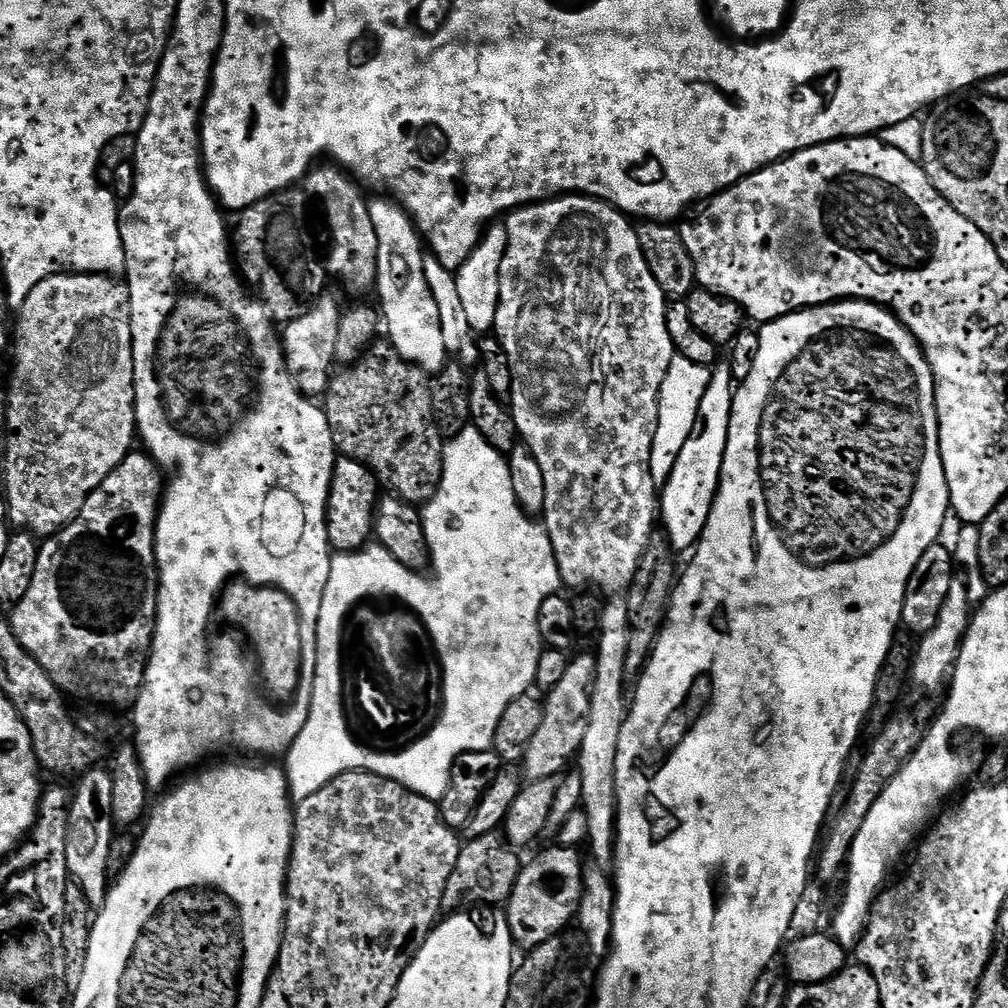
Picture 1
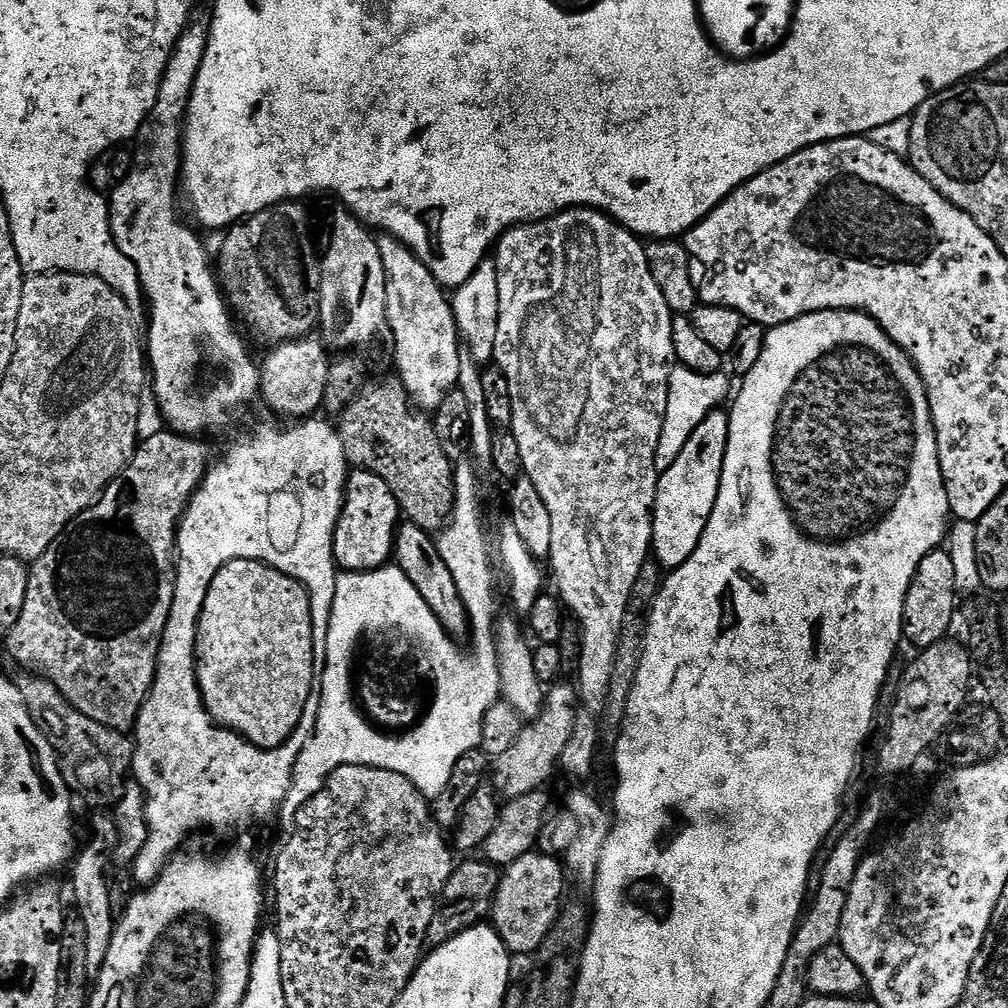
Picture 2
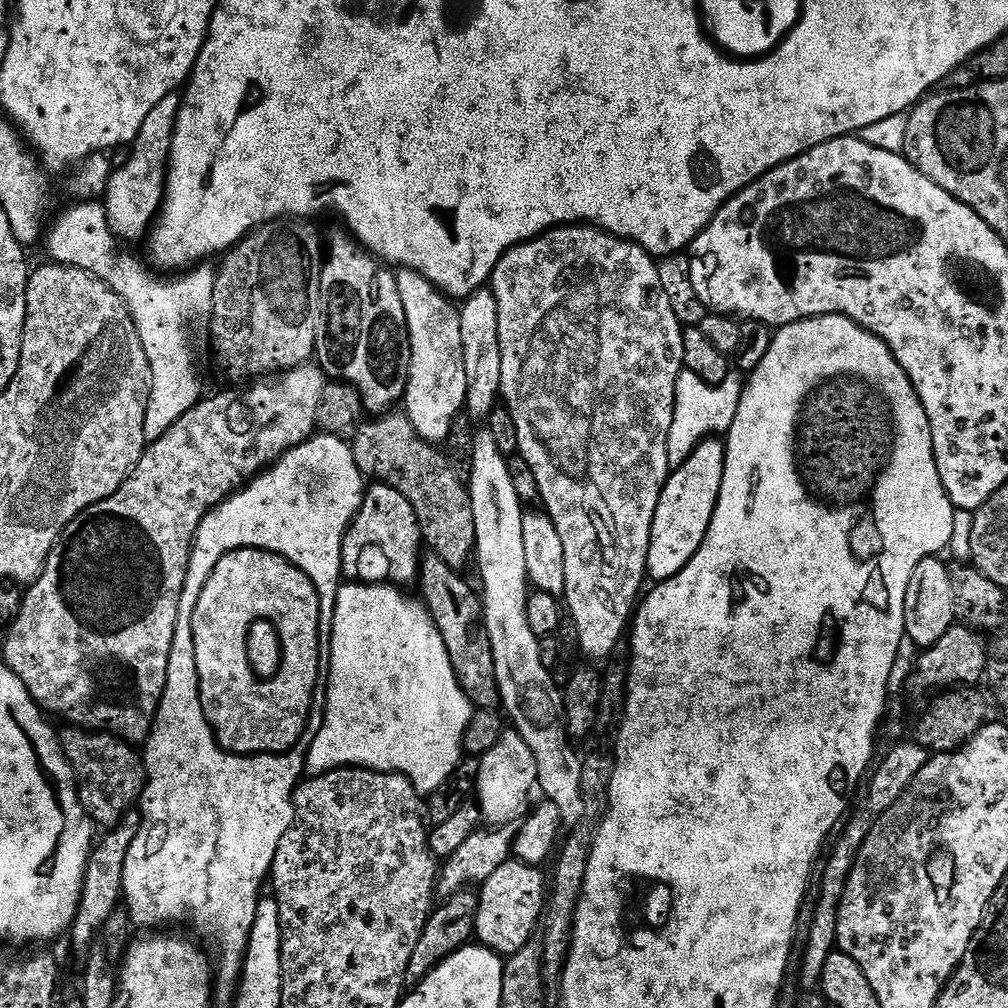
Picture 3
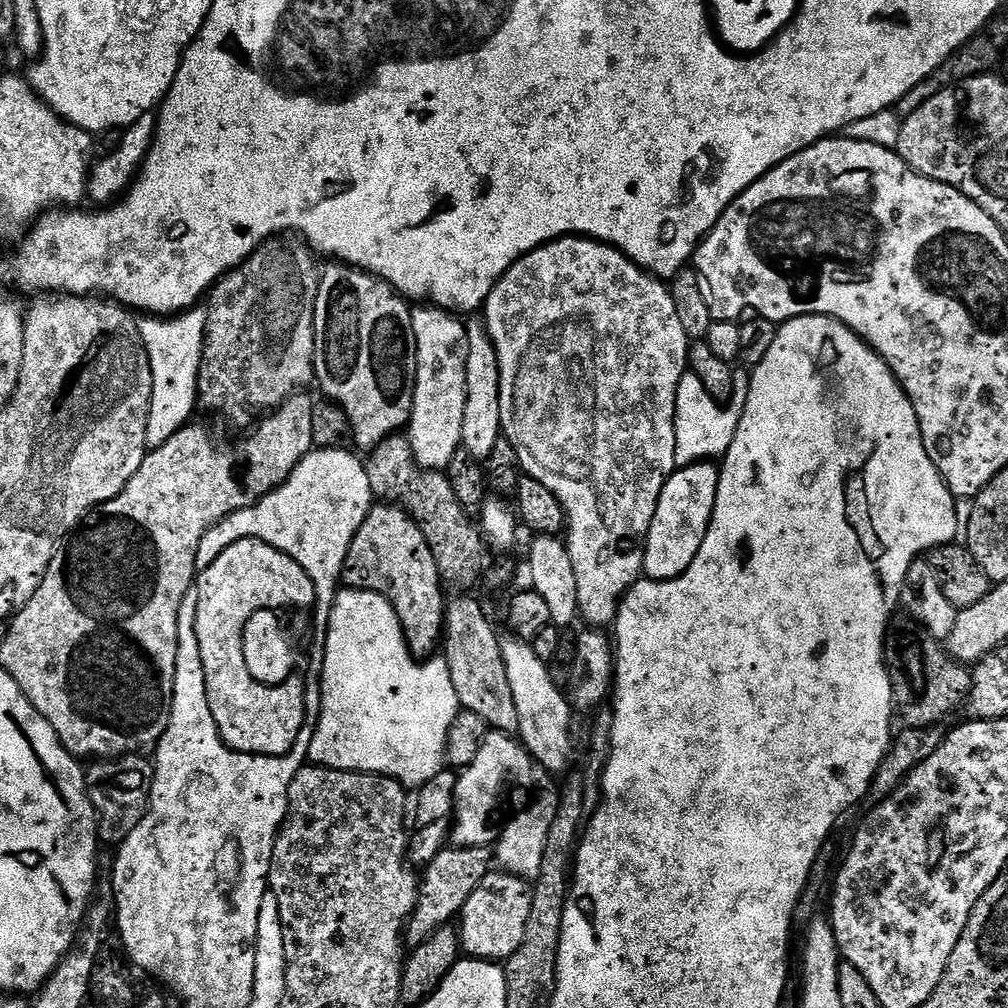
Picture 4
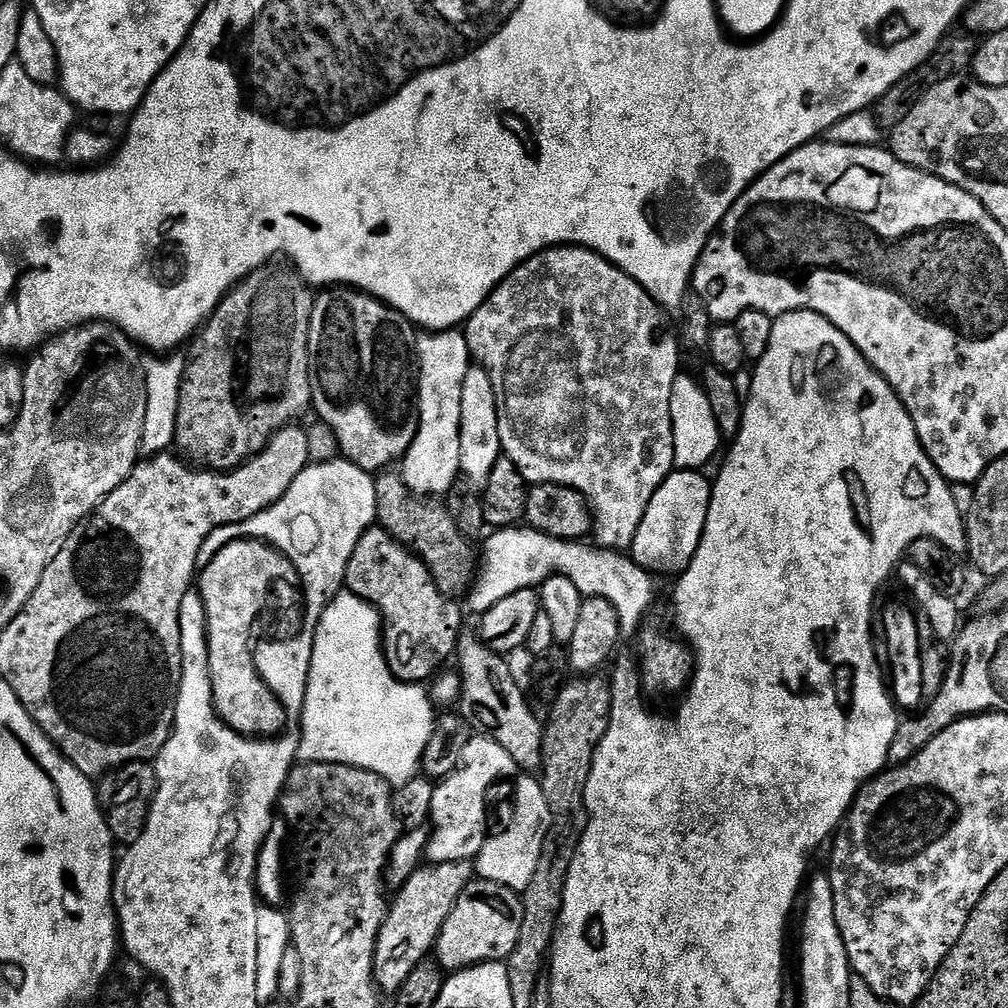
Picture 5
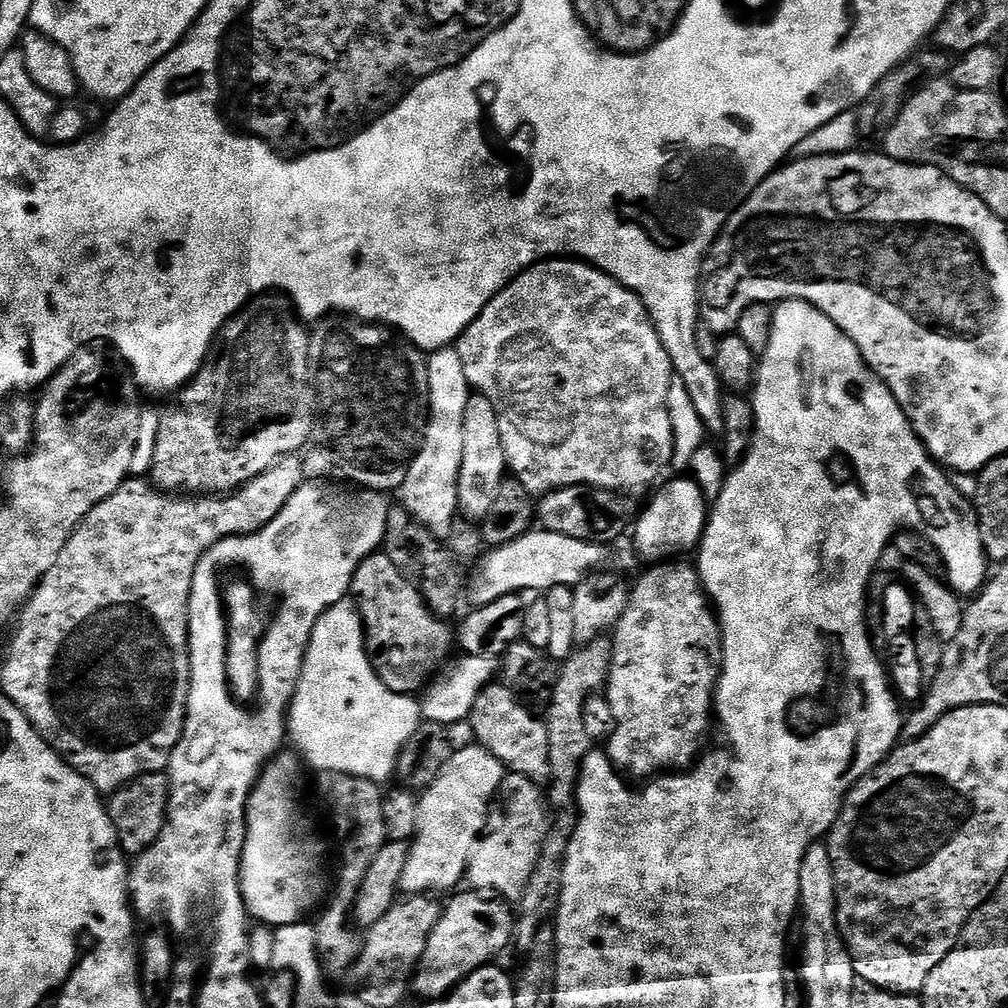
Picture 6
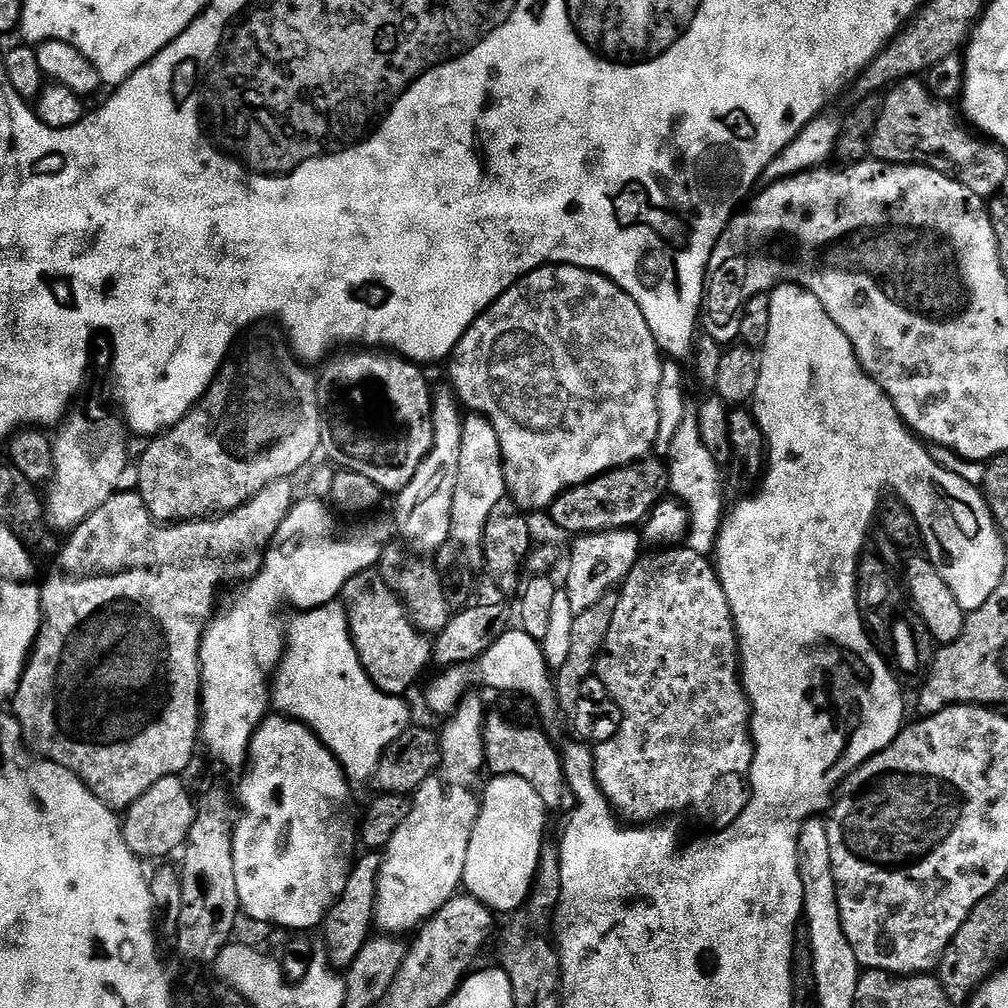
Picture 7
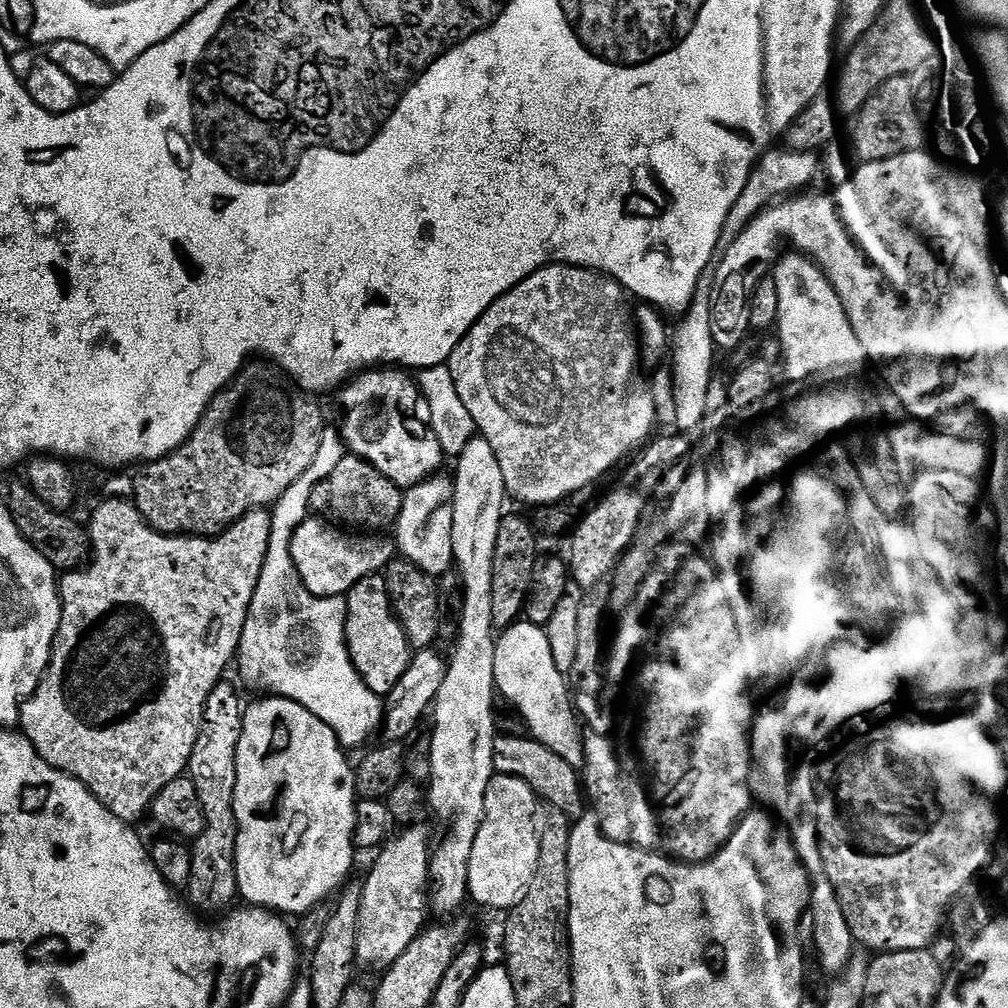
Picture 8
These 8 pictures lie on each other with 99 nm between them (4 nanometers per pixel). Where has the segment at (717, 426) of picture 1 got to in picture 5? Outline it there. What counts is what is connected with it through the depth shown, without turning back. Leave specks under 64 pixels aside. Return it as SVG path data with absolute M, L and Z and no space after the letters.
M676 470L669 473L655 492L654 498L647 504L630 549L631 559L644 571L650 574L678 574L687 567L697 552L704 536L709 502L712 498L711 481L707 481L702 475L704 474L696 470Z

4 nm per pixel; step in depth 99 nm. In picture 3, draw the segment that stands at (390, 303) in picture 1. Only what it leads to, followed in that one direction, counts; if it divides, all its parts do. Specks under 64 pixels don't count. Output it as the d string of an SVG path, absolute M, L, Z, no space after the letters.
M400 268L396 272L398 294L402 294L402 306L406 310L406 322L410 334L410 374L408 389L402 401L408 420L418 434L430 444L443 445L448 437L452 420L466 408L466 362L462 354L462 322L460 308L422 274L412 268Z

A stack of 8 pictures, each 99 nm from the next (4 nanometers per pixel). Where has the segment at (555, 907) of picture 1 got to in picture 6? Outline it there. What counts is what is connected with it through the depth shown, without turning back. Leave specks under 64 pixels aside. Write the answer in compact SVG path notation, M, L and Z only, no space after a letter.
M476 890L468 892L457 891L449 904L443 905L438 926L430 930L430 938L426 942L426 950L418 962L410 985L413 993L417 992L424 1000L439 1001L447 997L452 989L457 988L470 974L474 974L480 968L489 967L495 956L500 956L507 950L508 944L514 940L514 908L511 903L500 898L489 898Z

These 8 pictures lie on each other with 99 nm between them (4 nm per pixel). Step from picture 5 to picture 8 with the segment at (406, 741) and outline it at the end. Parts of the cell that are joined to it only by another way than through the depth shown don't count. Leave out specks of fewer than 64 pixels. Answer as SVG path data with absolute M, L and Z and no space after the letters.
M325 430L320 435L320 445L318 446L318 454L314 454L314 462L310 462L310 470L306 470L306 474L302 474L302 478L298 478L298 482L294 482L294 486L290 486L290 490L286 490L286 494L282 494L282 498L277 500L271 509L272 529L270 530L270 546L266 550L266 562L262 566L262 574L258 578L258 586L254 590L254 598L250 602L250 610L246 618L246 626L242 630L242 638L240 639L240 651L238 653L238 665L240 664L240 676L252 688L257 688L257 693L267 694L269 696L281 696L287 700L298 702L302 706L306 706L306 710L310 710L310 714L314 714L319 720L324 722L326 726L330 726L330 730L336 732L336 737L340 739L341 745L345 749L351 750L359 744L364 744L368 740L368 735L377 728L382 722L382 700L381 697L374 695L366 686L366 682L362 682L362 678L358 674L358 670L354 670L352 659L348 653L348 647L344 641L344 623L346 622L346 610L348 609L348 601L344 596L315 596L310 594L310 590L306 590L306 586L301 583L300 576L296 573L296 567L292 561L292 538L298 526L309 519L310 513L308 503L310 502L310 490L316 484L323 484L328 477L334 474L334 470L338 466L338 462L342 462L342 458L346 455L346 449L343 440L335 431Z

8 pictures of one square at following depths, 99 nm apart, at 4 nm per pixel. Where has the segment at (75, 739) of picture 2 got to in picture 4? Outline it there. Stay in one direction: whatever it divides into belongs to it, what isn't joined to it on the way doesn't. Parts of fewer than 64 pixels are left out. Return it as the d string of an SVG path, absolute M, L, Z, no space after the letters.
M144 754L122 756L119 760L101 760L93 763L91 767L87 769L88 797L96 811L98 836L103 843L105 840L108 844L119 846L124 843L126 838L130 838L130 834L134 834L134 830L140 825L148 809L148 799L152 793L152 779L155 773L156 769L153 761Z

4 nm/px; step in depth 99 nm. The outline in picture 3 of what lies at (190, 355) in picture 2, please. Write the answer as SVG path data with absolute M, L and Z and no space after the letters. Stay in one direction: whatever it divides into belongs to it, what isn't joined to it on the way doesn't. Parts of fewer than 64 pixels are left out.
M173 94L162 98L142 122L136 139L130 145L132 153L124 165L117 167L109 178L102 203L108 215L112 235L124 240L143 241L147 237L163 203L164 183L168 180L168 159L172 149L172 135L180 113L181 97Z

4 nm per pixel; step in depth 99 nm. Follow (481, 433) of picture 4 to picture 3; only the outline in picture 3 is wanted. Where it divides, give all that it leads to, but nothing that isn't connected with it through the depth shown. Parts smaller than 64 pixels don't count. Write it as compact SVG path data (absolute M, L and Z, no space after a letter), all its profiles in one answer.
M491 287L479 288L475 294L467 297L460 308L462 322L462 354L466 362L466 412L473 421L487 421L488 415L498 406L502 386L502 346L498 342L498 302Z

